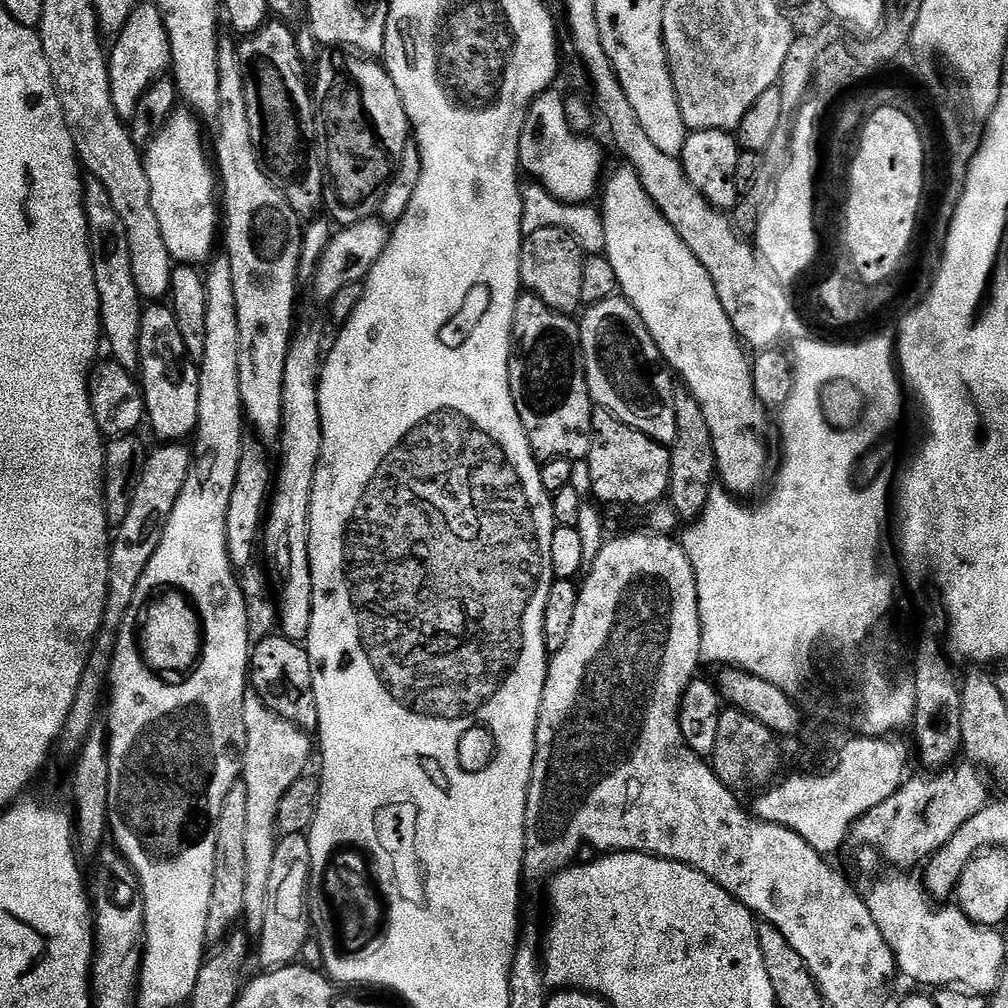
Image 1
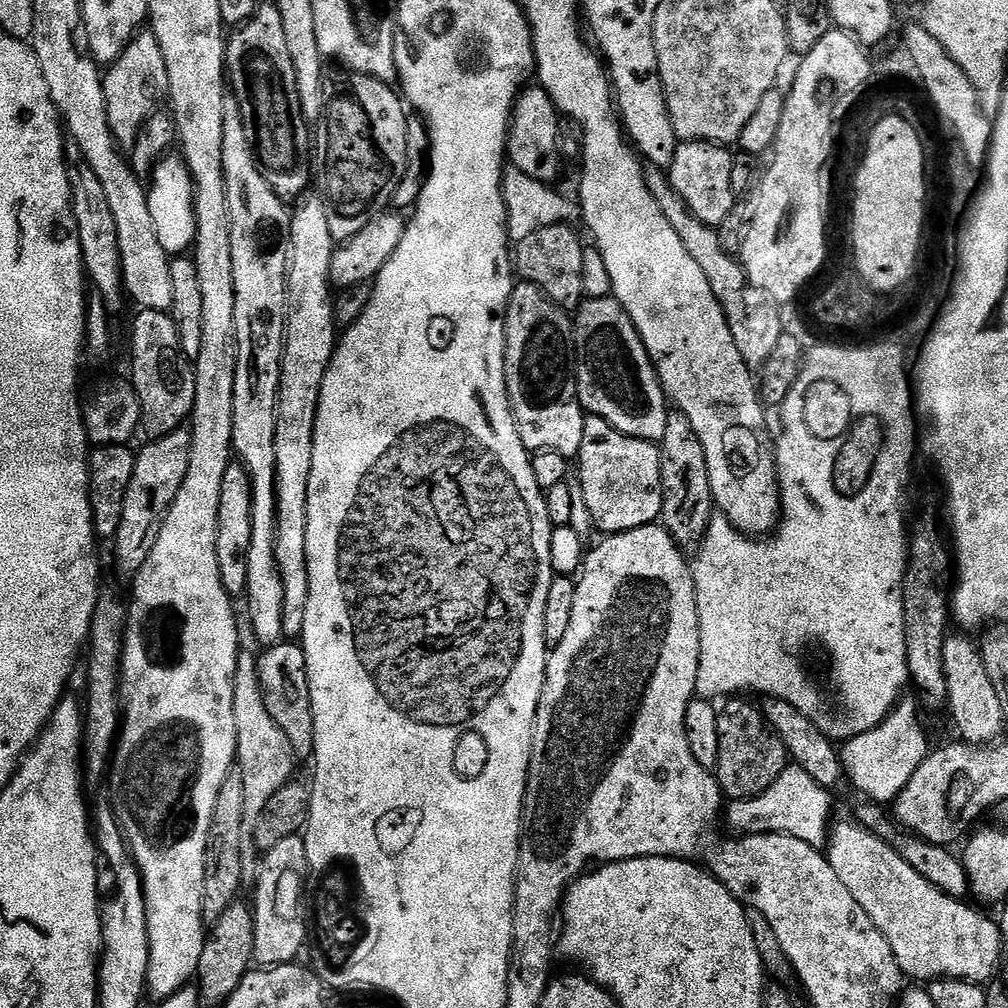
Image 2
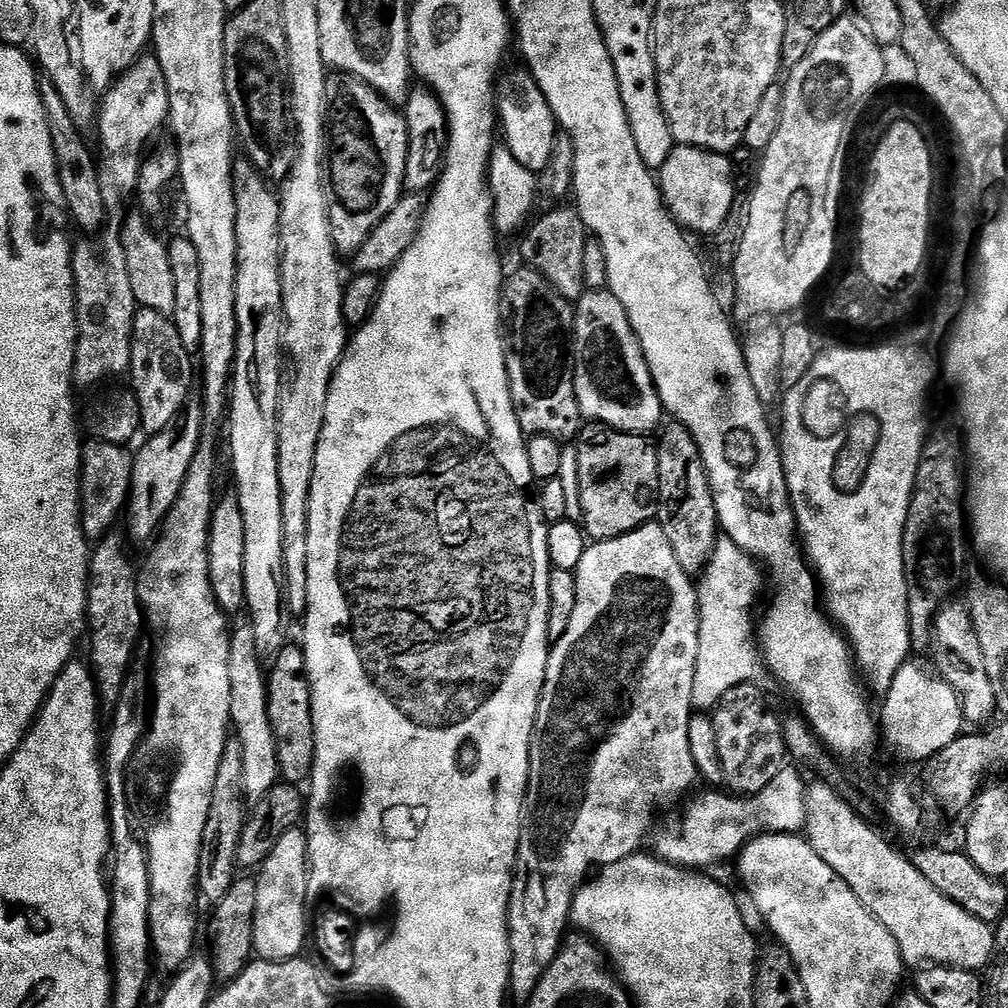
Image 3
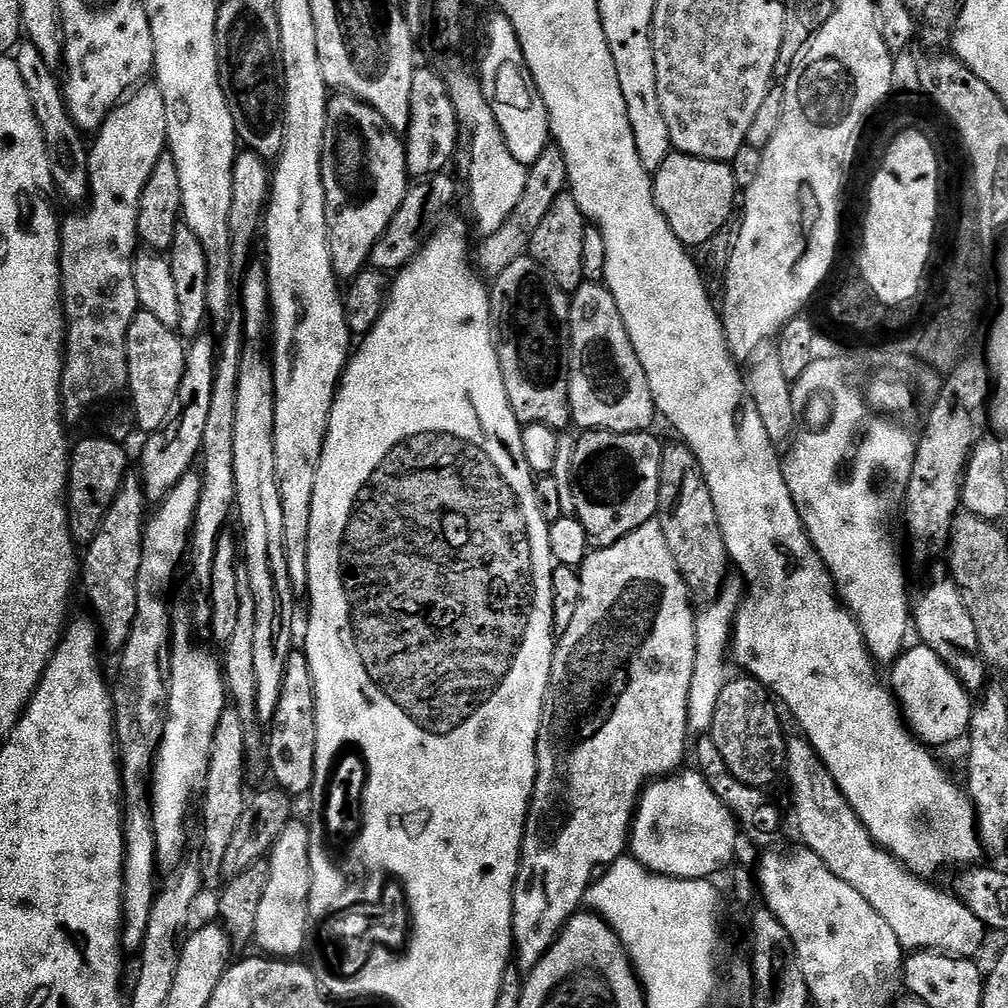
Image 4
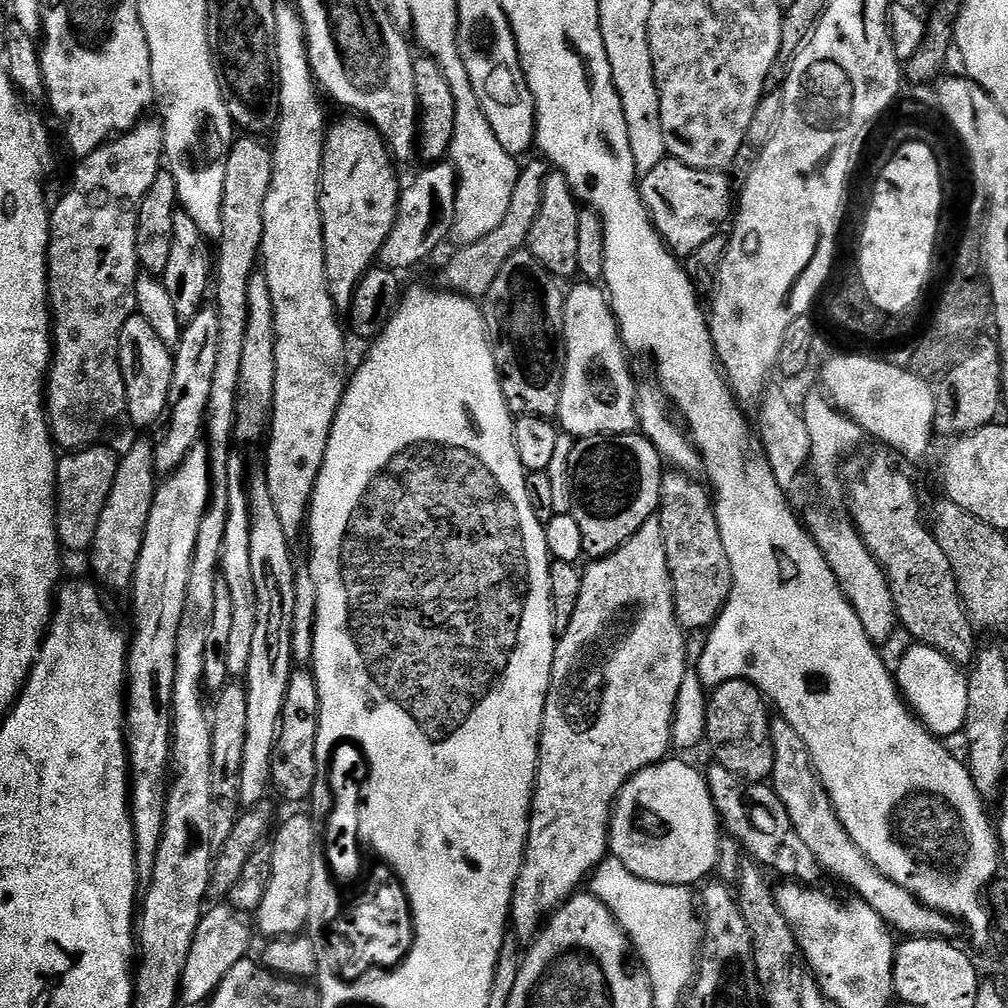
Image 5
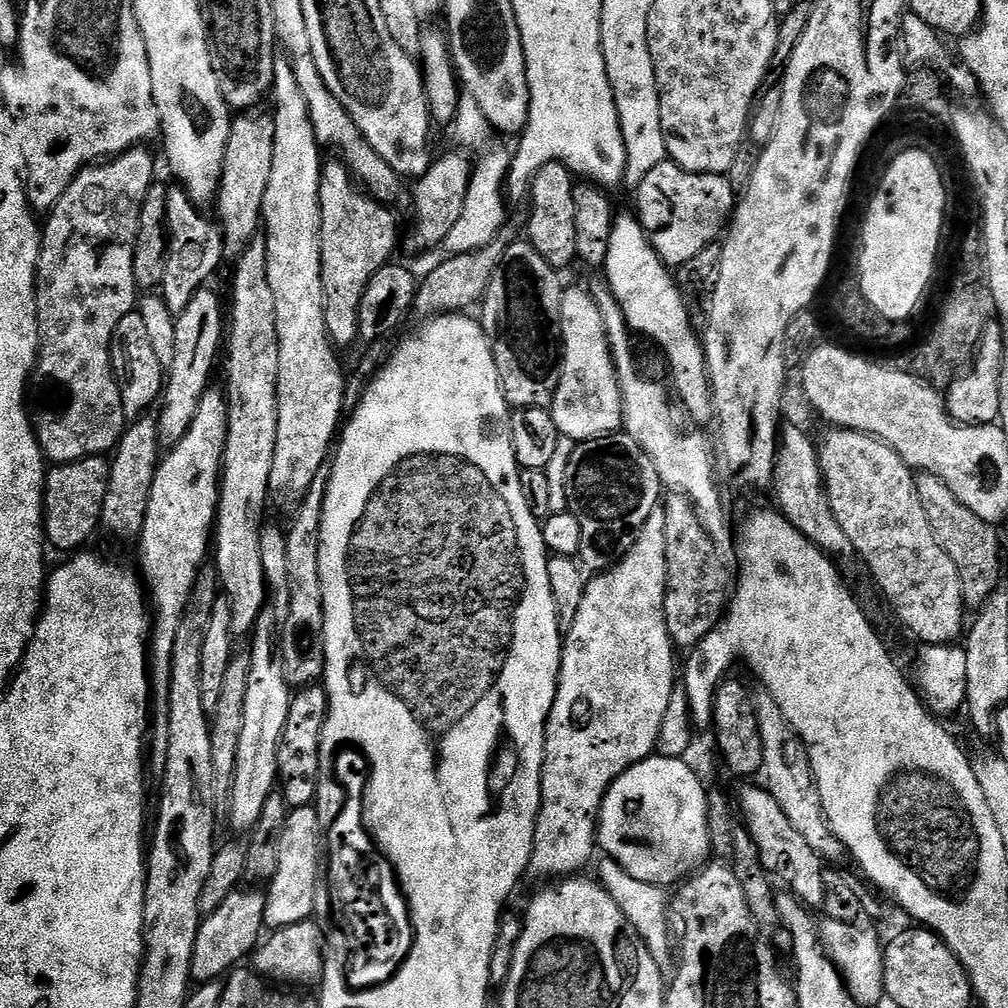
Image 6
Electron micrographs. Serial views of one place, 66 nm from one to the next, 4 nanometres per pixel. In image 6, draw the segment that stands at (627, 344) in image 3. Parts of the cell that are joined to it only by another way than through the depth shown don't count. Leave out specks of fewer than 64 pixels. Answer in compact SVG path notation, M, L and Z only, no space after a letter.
M565 287L558 327L562 345L561 377L550 411L560 435L579 442L619 433L624 422L620 378L616 374L606 326L591 291Z

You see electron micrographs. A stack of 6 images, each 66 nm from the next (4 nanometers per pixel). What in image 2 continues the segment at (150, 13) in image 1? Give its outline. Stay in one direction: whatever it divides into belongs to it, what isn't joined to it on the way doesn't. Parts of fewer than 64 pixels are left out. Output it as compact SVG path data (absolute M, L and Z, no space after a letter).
M151 30L137 32L119 58L107 65L103 78L110 130L117 144L130 146L138 138L138 130L142 130L144 123L159 109L156 107L165 103L168 94L166 58L162 54L162 46L158 46L158 38Z

